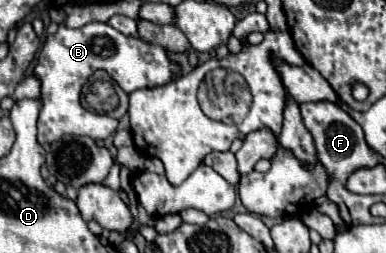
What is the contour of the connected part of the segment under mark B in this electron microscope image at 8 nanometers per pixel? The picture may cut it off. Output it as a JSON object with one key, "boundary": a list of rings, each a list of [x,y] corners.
{"boundary":[[[89,22],[79,30],[59,26],[53,36],[47,36],[41,54],[37,58],[37,66],[33,76],[41,80],[41,98],[43,108],[39,114],[39,144],[51,144],[63,134],[83,134],[95,140],[107,138],[117,130],[117,120],[99,114],[87,114],[83,118],[81,106],[82,88],[95,70],[105,70],[127,94],[139,88],[155,88],[163,86],[177,74],[177,66],[167,58],[167,52],[157,46],[143,42],[139,38],[127,38],[117,32],[113,26],[103,22]]]}

